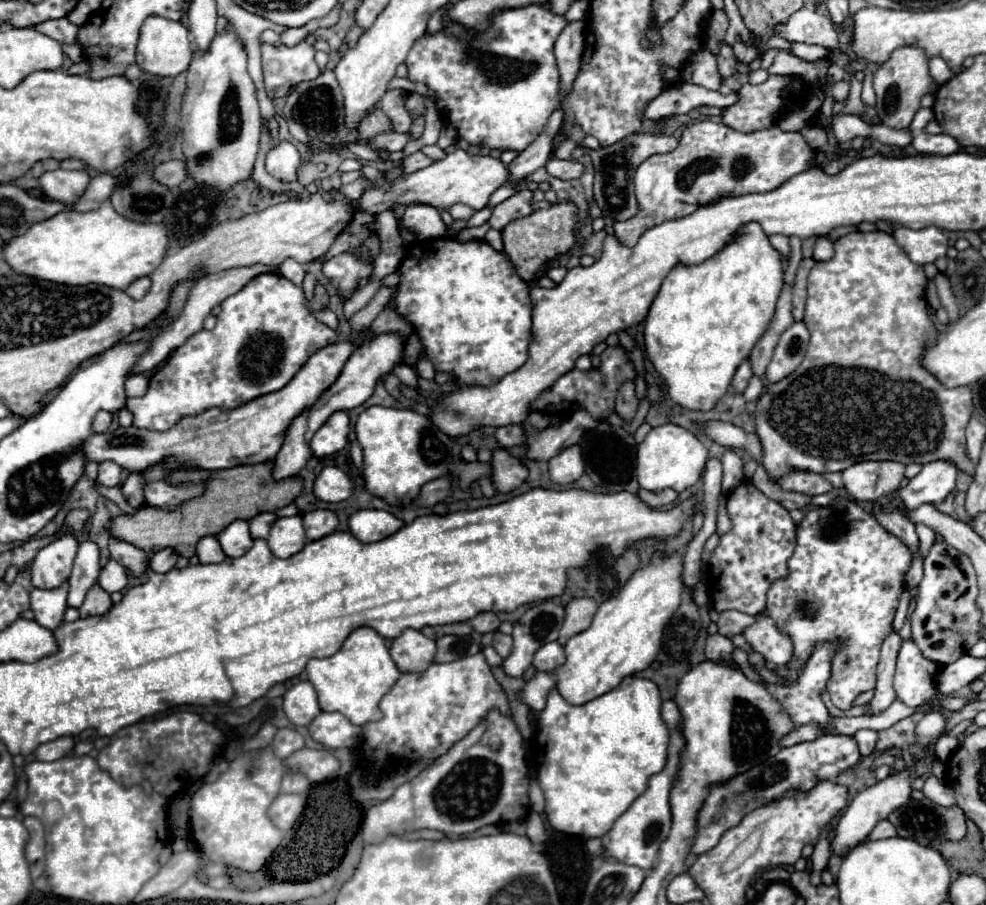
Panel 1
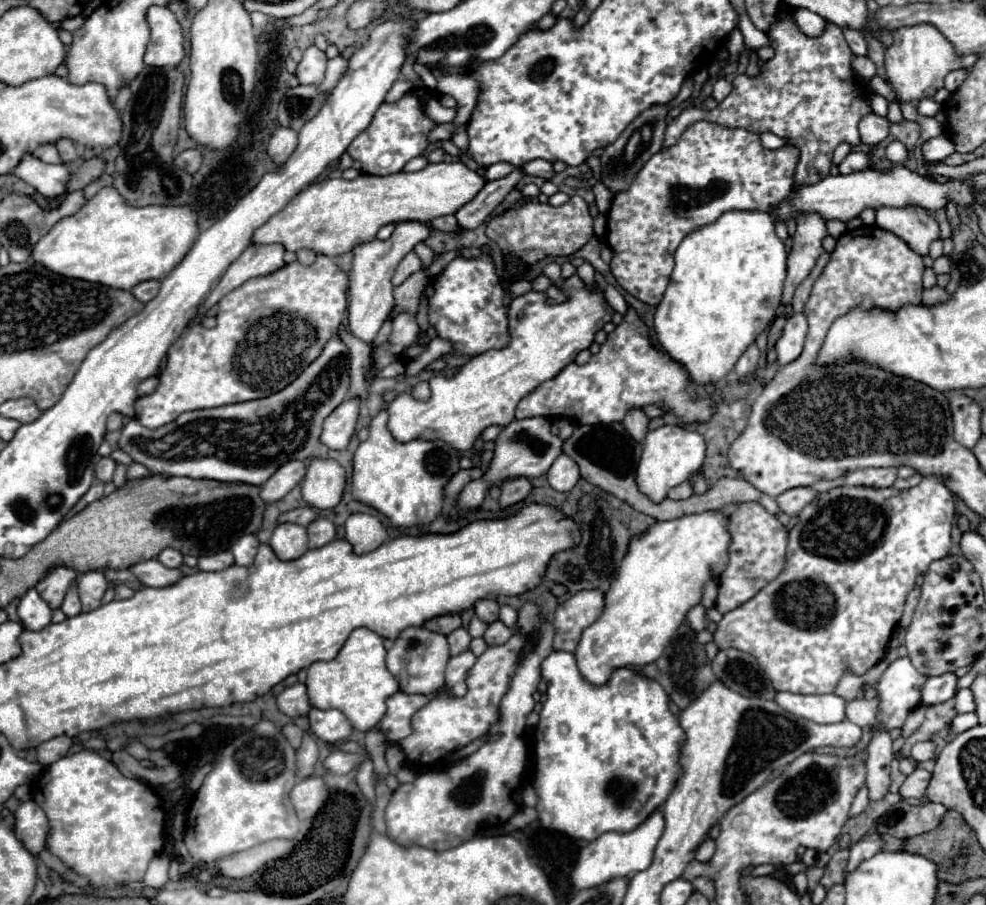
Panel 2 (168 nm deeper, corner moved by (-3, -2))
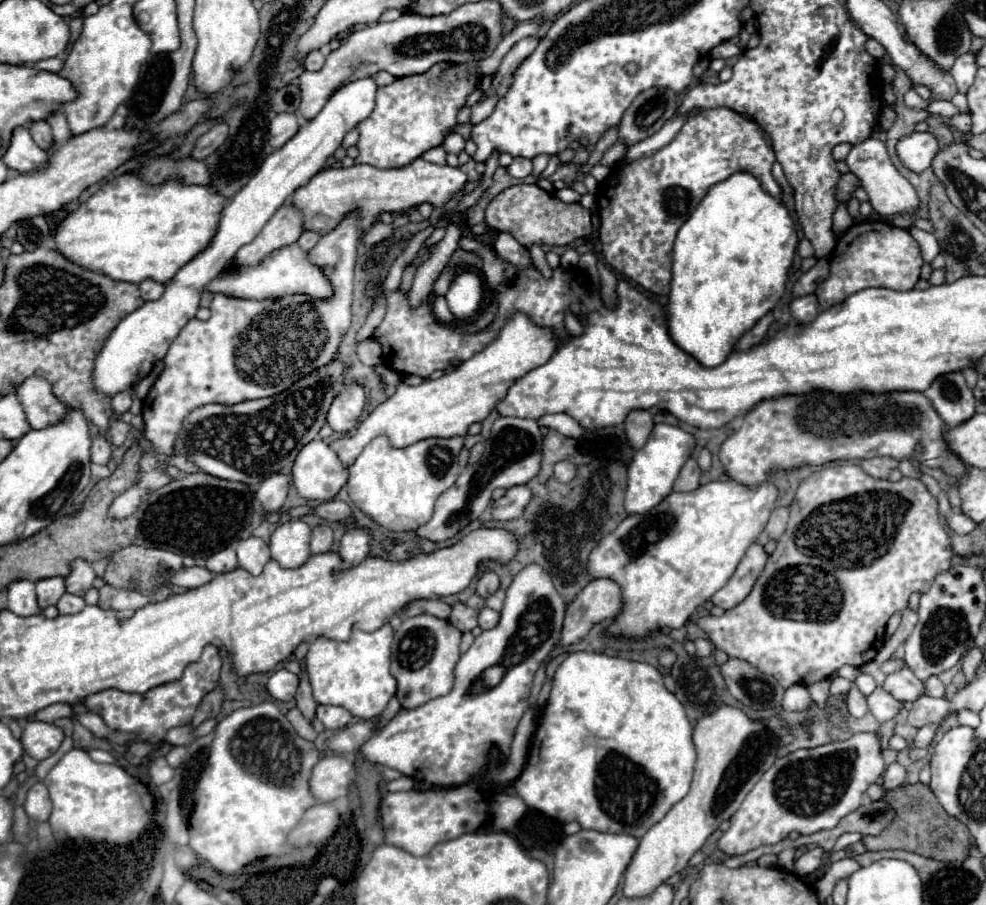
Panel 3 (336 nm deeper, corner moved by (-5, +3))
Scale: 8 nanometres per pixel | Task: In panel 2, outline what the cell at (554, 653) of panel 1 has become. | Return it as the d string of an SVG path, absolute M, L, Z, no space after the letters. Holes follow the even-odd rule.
M553 651L543 663L541 663L541 677L547 681L547 695L543 701L543 709L539 713L539 723L535 729L535 791L539 795L539 803L537 803L537 811L539 811L539 819L541 825L551 829L551 831L561 831L565 835L571 835L573 839L585 839L585 841L595 841L601 833L607 831L631 831L637 825L641 825L649 811L653 807L659 807L665 799L667 793L671 793L671 785L675 785L675 773L679 773L679 745L683 743L683 729L679 729L679 721L677 717L669 711L669 697L665 693L665 689L655 681L655 679L647 679L641 677L639 673L635 673L633 669L617 669L611 677L611 681L603 687L595 687L589 685L585 679L581 679L577 663L573 653L565 653L565 651Z

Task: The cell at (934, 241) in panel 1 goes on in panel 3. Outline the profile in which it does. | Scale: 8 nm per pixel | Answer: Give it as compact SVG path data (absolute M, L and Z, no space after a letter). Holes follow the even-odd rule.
M869 138L861 144L855 144L851 148L849 156L845 158L845 164L861 180L861 186L867 192L869 202L877 214L881 214L883 218L889 218L893 214L915 214L915 210L919 206L919 198L915 194L915 188L895 170L893 162L889 160L887 148L879 138Z

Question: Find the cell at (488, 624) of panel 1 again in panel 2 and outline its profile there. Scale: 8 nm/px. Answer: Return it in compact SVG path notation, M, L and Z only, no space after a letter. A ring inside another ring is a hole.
M493 597L479 601L479 603L475 605L475 615L477 615L483 623L487 623L487 625L493 623L493 621L497 621L497 619L499 619L499 605L497 605L497 601L495 601Z

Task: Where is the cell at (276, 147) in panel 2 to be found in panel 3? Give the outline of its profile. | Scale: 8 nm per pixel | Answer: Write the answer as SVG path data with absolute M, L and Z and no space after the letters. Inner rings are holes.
M281 112L277 114L273 120L271 120L271 126L269 126L269 144L277 150L281 148L287 140L291 140L297 130L299 130L299 116L295 112Z

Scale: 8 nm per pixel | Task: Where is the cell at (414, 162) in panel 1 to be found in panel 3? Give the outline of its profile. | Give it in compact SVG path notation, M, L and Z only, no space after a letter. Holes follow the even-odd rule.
M449 134L447 140L443 142L443 148L447 152L453 152L453 154L459 154L463 148L465 148L465 138L461 134Z

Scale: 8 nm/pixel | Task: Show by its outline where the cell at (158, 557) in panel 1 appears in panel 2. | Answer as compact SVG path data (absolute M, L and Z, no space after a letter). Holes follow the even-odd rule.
M173 547L163 549L163 551L157 555L157 559L159 559L165 567L169 567L169 569L175 569L175 567L179 567L179 565L183 563L183 555L181 555L177 549L173 549Z

